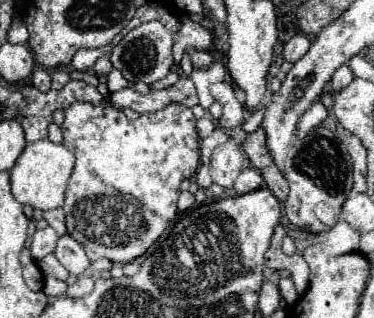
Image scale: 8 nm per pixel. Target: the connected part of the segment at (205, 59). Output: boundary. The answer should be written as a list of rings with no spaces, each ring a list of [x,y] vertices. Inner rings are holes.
[[[190,52],[194,68],[208,68],[212,64],[212,56],[208,52]]]

